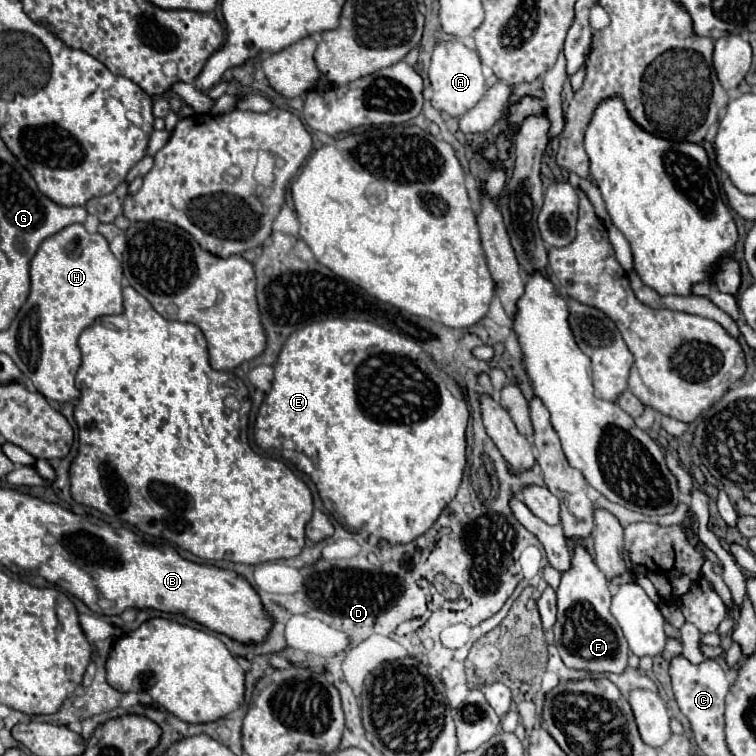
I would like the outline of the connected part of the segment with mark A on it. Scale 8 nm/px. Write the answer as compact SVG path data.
M443 31L449 39L439 39L439 43L435 45L433 57L431 57L431 65L429 65L429 81L431 81L431 89L433 89L433 97L431 97L431 105L451 117L459 117L465 111L469 111L471 107L475 107L481 97L485 95L485 77L481 71L481 59L477 55L477 51L468 49L467 43L459 41L454 35L449 35L447 31Z

